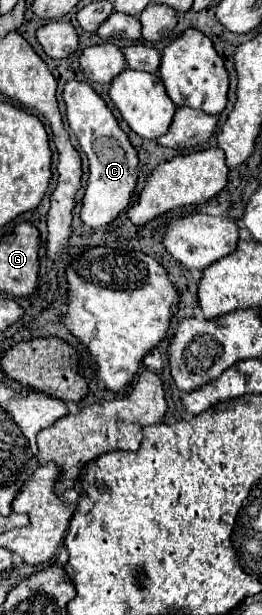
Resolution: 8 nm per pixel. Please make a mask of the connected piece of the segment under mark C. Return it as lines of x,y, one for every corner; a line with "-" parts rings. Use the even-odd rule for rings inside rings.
68,81
62,97
66,101
66,117
70,129
78,137
78,143
90,161
90,177
80,219
88,227
104,227
130,207
130,199
138,183
138,151
132,147
128,135
120,129
108,105
88,83

